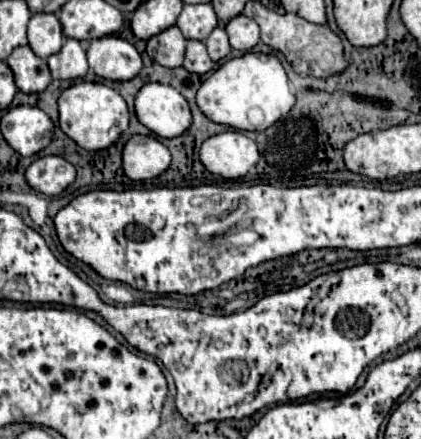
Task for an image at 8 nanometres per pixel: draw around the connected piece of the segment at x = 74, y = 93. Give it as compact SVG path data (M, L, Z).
M75 83L67 87L59 97L59 123L79 147L87 151L101 151L111 147L129 127L129 109L125 99L103 83Z

